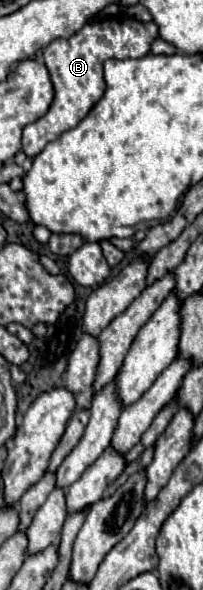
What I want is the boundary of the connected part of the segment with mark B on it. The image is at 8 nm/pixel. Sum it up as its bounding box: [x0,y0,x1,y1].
[22,17,158,157]

